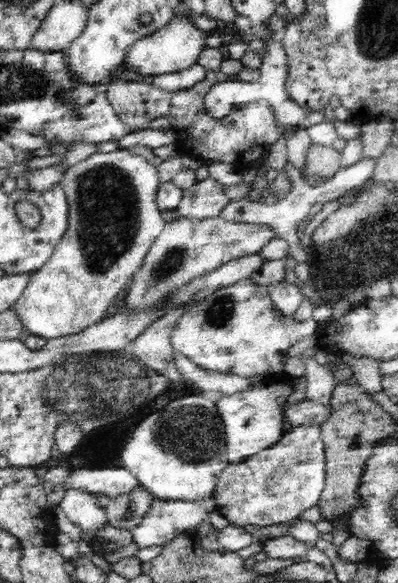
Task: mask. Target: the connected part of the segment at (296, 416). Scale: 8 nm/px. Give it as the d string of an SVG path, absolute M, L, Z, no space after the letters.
M302 400L292 405L287 402L281 408L283 415L292 426L321 425L331 414L333 408L330 404L320 404L313 400Z

